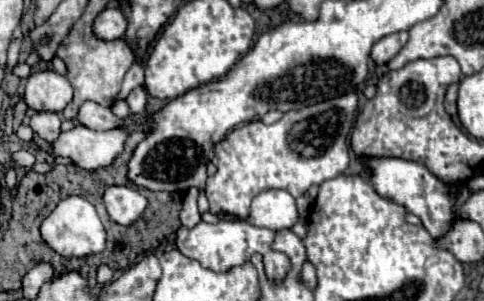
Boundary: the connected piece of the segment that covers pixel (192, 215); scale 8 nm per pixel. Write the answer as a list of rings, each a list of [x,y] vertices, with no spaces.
[[[188,189],[184,201],[182,201],[182,211],[180,211],[180,221],[184,227],[194,227],[200,223],[200,211],[196,207],[196,197],[198,189]]]

